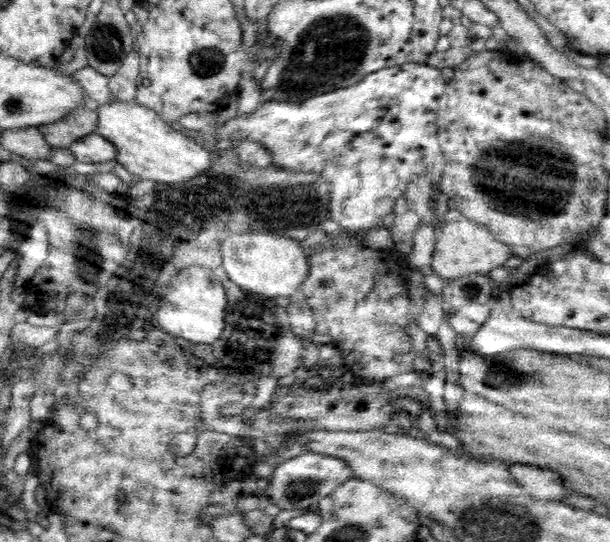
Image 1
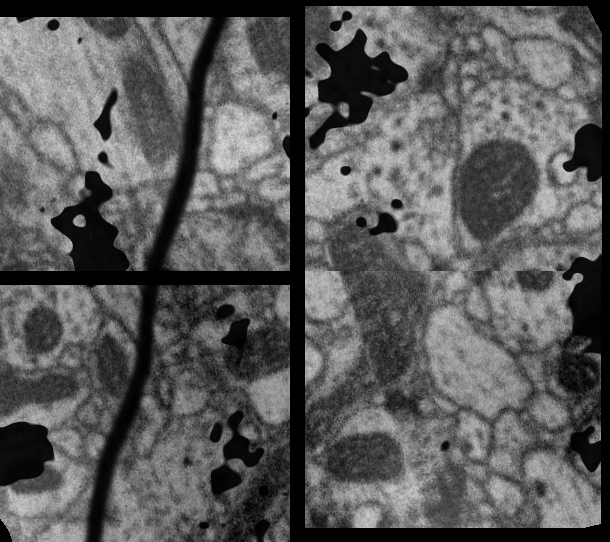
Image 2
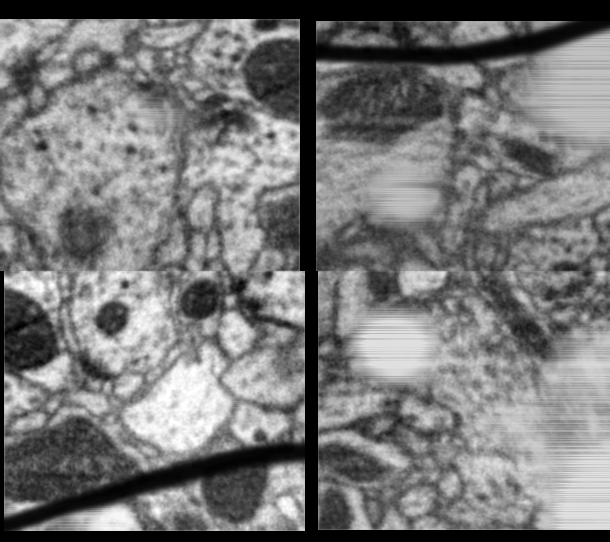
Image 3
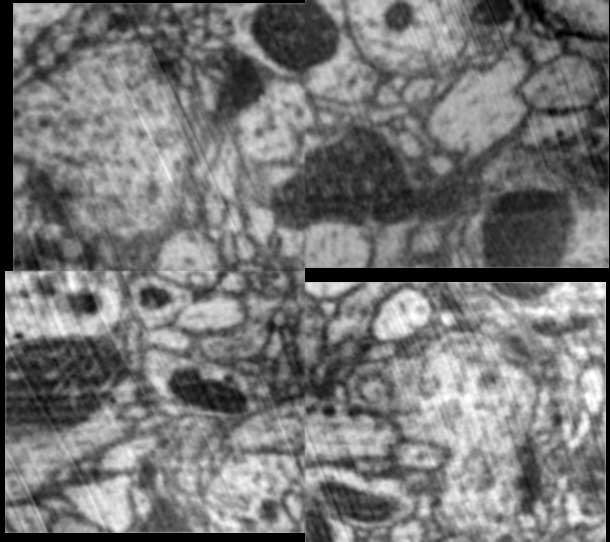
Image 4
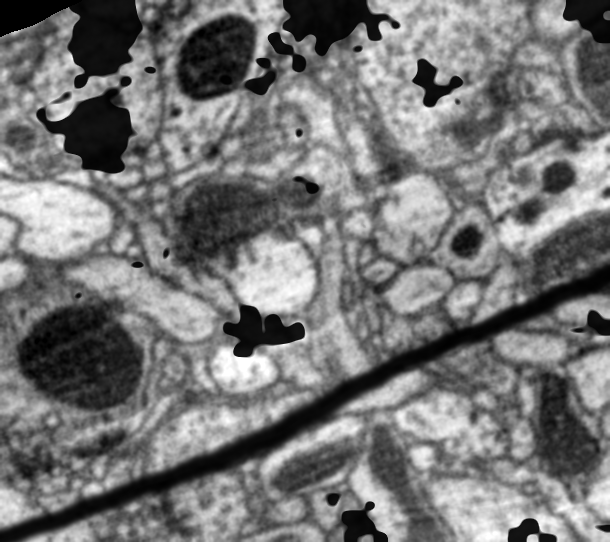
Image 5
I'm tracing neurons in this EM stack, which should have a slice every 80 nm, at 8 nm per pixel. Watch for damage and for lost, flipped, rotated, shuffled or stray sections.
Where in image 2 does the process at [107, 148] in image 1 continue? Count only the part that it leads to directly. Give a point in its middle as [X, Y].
[473, 435]

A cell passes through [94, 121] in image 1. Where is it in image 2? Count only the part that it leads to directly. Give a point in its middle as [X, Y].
[511, 435]

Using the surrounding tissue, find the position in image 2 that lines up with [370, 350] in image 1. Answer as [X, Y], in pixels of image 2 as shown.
[174, 256]

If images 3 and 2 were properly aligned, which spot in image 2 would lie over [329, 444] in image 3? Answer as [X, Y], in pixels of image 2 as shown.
[128, 359]

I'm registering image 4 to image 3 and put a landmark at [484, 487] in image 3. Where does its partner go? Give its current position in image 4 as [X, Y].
[455, 520]

